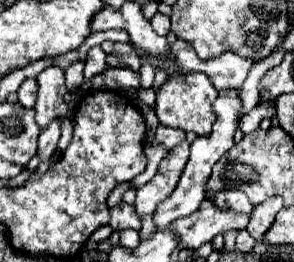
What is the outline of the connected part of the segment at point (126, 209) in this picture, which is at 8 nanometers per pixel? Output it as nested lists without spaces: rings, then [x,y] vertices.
[[[120,204],[116,208],[110,210],[112,214],[112,220],[110,220],[110,226],[112,230],[126,230],[126,228],[132,228],[132,230],[140,230],[142,224],[140,224],[140,216],[136,214],[134,206],[130,204]]]

